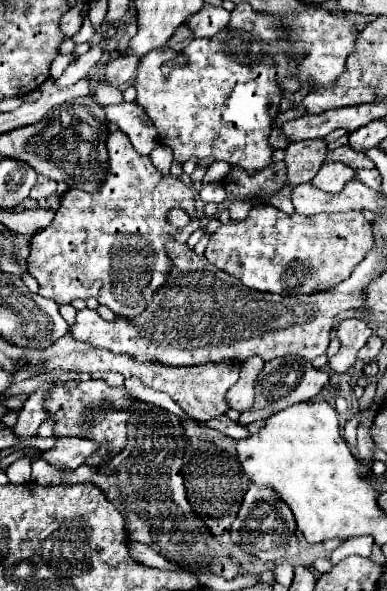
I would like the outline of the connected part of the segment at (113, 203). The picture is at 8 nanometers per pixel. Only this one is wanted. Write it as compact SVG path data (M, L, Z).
M116 131L116 133L110 133L108 135L108 155L110 155L110 173L108 173L108 179L104 181L104 187L100 187L100 191L96 193L84 193L80 189L68 189L64 195L62 195L62 205L54 217L54 221L50 223L50 227L38 231L34 237L32 237L32 259L30 259L30 275L36 277L36 281L40 283L40 295L46 297L46 299L52 299L56 301L58 305L66 305L66 303L72 303L76 297L80 299L86 299L86 297L94 297L98 299L100 305L106 305L114 315L118 317L128 317L128 319L134 319L136 315L140 315L140 311L146 309L146 303L150 303L154 291L158 291L166 277L168 277L168 271L170 271L170 257L166 255L166 241L168 237L174 237L174 239L182 239L180 243L186 243L186 239L200 227L200 219L190 215L190 223L184 227L184 229L176 229L172 227L168 221L166 221L166 213L168 209L172 207L194 207L194 191L184 185L180 179L174 179L172 175L160 175L160 171L156 171L156 167L152 165L150 157L142 157L134 151L134 147L128 143L128 137L122 133L122 131Z

